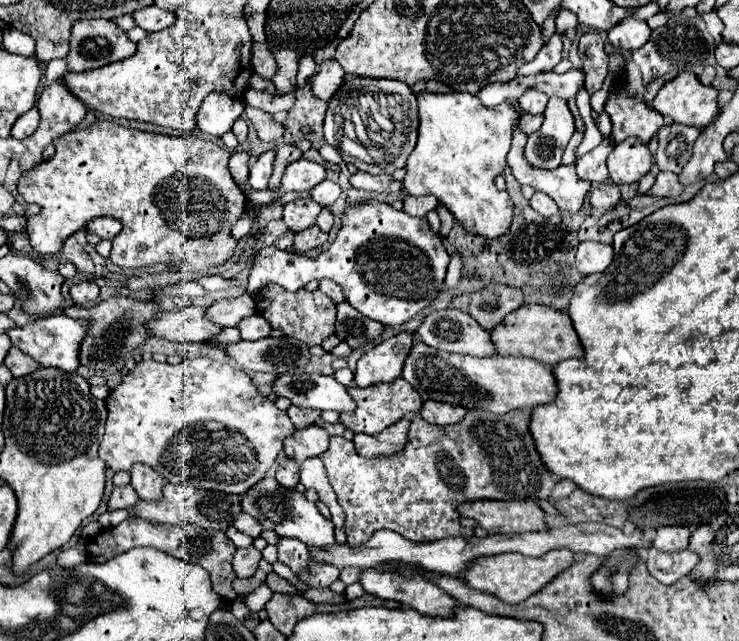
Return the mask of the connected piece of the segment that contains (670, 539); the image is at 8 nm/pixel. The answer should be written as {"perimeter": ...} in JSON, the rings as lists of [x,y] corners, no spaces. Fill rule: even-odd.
{"perimeter":[[[661,526],[653,540],[653,548],[661,552],[679,552],[689,546],[689,528],[687,526]]]}

